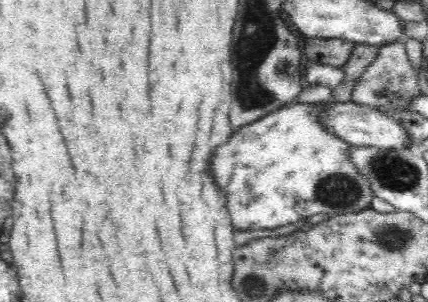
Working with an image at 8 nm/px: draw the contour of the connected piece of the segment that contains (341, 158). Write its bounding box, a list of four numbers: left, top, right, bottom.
[214,101,374,231]

